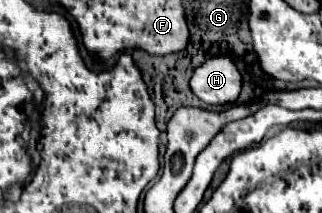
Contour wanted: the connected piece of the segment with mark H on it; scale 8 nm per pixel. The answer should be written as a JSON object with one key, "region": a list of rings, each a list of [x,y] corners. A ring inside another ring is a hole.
{"region":[[[229,54],[211,56],[191,76],[191,90],[209,106],[231,104],[241,92],[241,74]]]}

